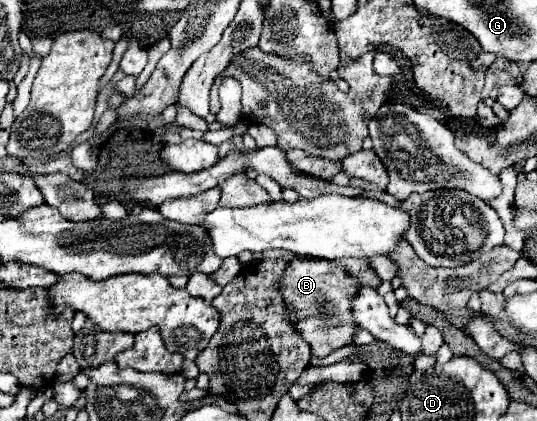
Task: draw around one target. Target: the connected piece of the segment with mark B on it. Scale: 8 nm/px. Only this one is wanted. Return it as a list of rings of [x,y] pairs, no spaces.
[[[294,258],[282,278],[284,302],[298,308],[300,324],[298,334],[310,344],[312,356],[328,356],[332,350],[350,344],[356,322],[350,314],[350,296],[356,292],[360,282],[350,278],[342,266],[332,266],[326,260]]]

